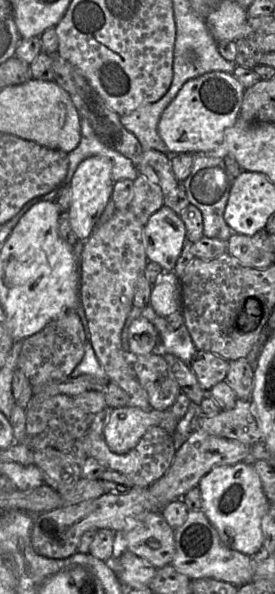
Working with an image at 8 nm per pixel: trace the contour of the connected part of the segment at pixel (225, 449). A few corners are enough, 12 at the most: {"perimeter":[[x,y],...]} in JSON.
{"perimeter":[[193,430],[148,489],[161,506],[213,468],[243,462],[239,441]]}

